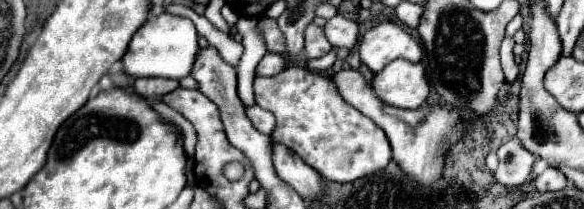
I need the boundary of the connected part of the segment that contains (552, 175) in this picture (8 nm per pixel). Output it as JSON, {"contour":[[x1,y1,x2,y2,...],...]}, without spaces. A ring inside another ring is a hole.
{"contour":[[548,168,534,180,535,189,539,192,562,190,568,184,566,176,558,168]]}

